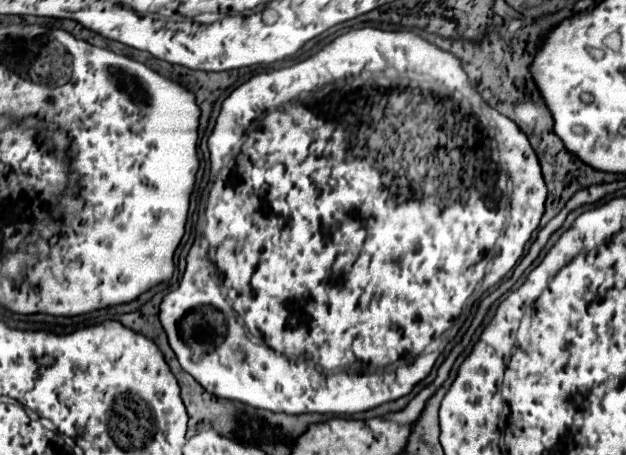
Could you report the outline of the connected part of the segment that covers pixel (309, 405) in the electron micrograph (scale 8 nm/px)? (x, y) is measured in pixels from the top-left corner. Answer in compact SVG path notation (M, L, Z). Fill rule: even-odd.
M376 28L350 30L338 36L322 50L316 56L310 56L294 66L254 76L246 84L238 86L224 100L220 116L217 117L215 127L208 138L210 176L218 172L219 167L224 168L220 170L218 180L210 190L208 206L206 206L204 238L210 242L210 250L208 250L208 242L202 236L196 238L194 246L188 252L190 256L188 266L178 288L166 294L166 298L160 304L160 322L168 334L168 342L176 352L180 366L188 374L192 374L196 382L200 382L210 394L218 398L240 400L254 408L286 412L286 414L302 414L302 412L354 414L376 408L384 402L396 400L412 392L412 388L430 374L438 354L441 354L446 345L453 340L451 338L457 335L457 330L469 316L460 314L470 314L471 306L489 288L499 284L512 270L512 266L520 260L524 252L524 244L530 240L532 230L536 230L540 224L540 218L544 214L546 192L548 192L538 158L526 134L522 134L512 120L498 114L496 110L492 110L492 117L487 113L490 107L482 96L476 94L476 90L472 90L472 84L468 82L462 64L456 56L436 56L436 52L430 56L428 50L440 50L440 48L426 42L424 38L412 32L384 32ZM434 82L444 84L444 88L450 88L448 96L442 94L446 90L442 86L436 88ZM460 156L468 156L468 160L464 160L466 166L462 164L460 168L456 168L456 164L452 164L452 168L448 168L448 160L460 160ZM224 160L232 160L232 164L224 166ZM208 258L216 268L214 272L216 278L212 276L212 264L208 264ZM230 288L244 288L244 292L248 292L248 296L254 298L254 304L248 306L250 310L242 314L242 318L246 316L244 324L250 336L254 336L254 328L256 328L258 334L264 338L264 344L256 344L250 340L250 336L244 336L242 324L238 320L240 316L232 312L232 302L236 298L232 296L230 300L228 294ZM388 364L400 364L400 366L388 370L386 368Z

